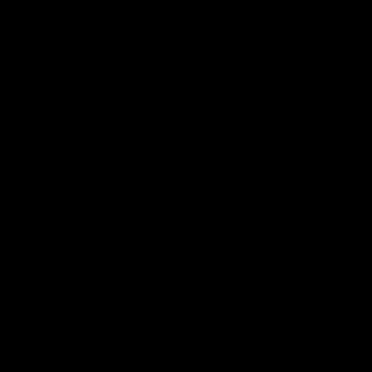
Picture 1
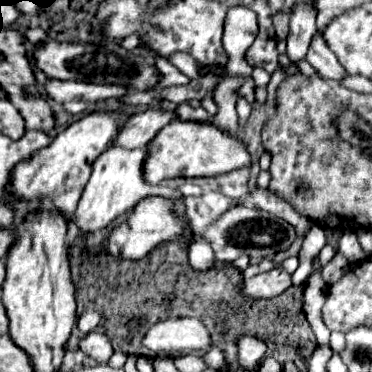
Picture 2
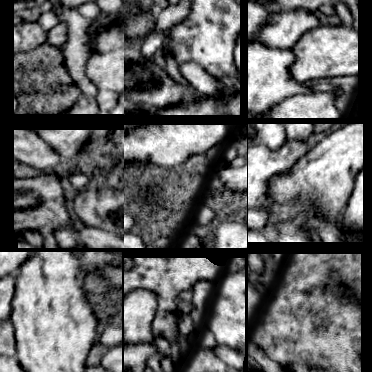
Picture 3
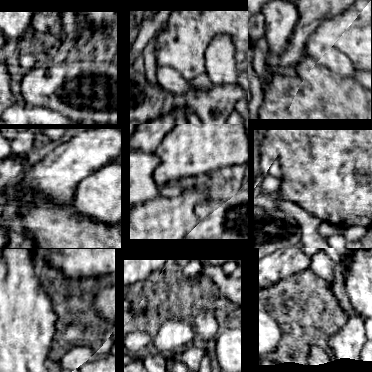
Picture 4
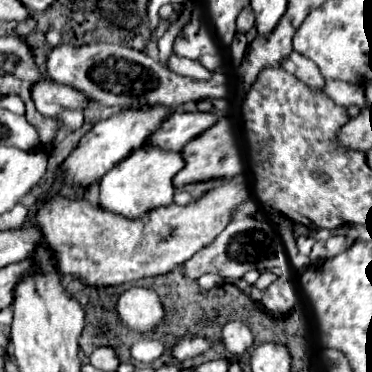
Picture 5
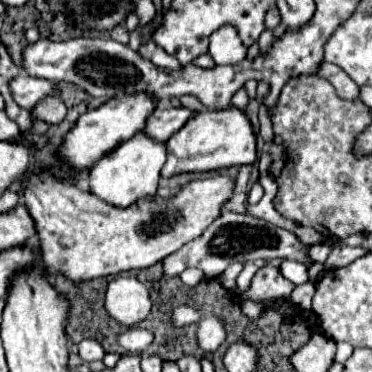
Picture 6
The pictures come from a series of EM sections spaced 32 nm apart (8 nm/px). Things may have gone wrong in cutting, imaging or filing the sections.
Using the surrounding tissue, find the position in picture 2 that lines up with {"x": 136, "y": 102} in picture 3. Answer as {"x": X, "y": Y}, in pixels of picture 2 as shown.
{"x": 119, "y": 91}

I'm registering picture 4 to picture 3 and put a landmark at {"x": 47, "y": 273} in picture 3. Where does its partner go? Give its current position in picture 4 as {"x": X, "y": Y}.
{"x": 11, "y": 256}

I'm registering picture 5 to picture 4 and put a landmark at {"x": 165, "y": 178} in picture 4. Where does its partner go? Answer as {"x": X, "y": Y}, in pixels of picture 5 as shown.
{"x": 184, "y": 183}

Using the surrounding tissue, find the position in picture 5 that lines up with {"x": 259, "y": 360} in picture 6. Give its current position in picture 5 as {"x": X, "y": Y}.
{"x": 287, "y": 367}

